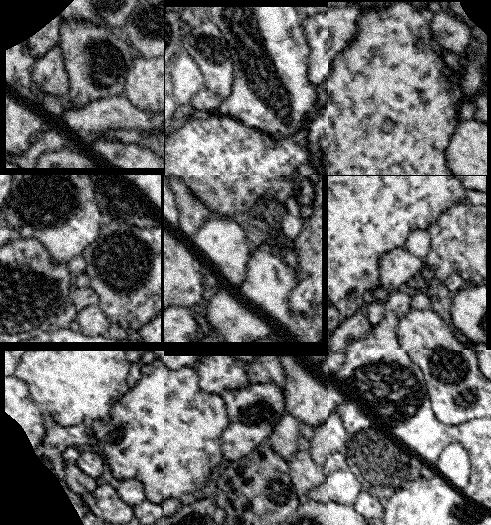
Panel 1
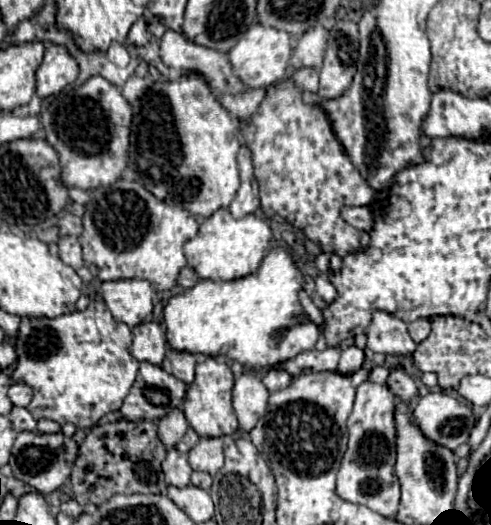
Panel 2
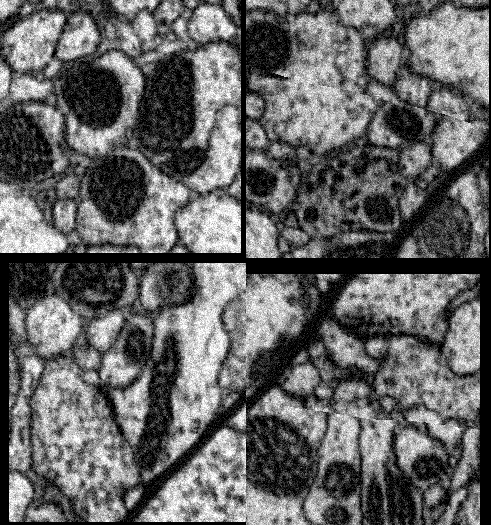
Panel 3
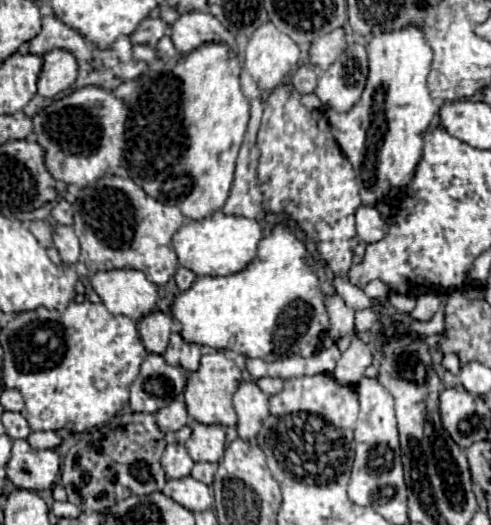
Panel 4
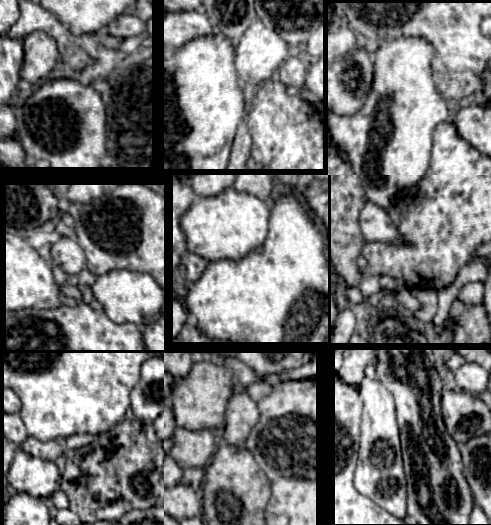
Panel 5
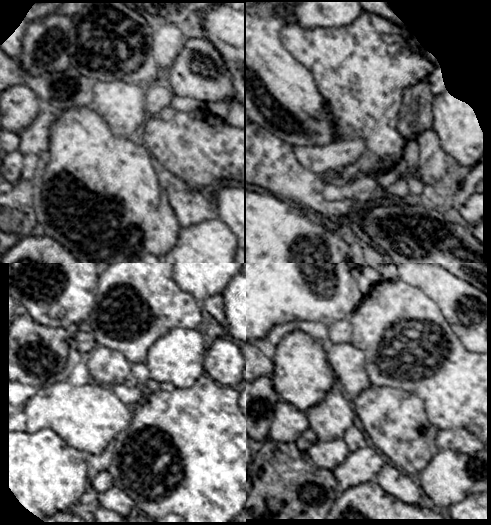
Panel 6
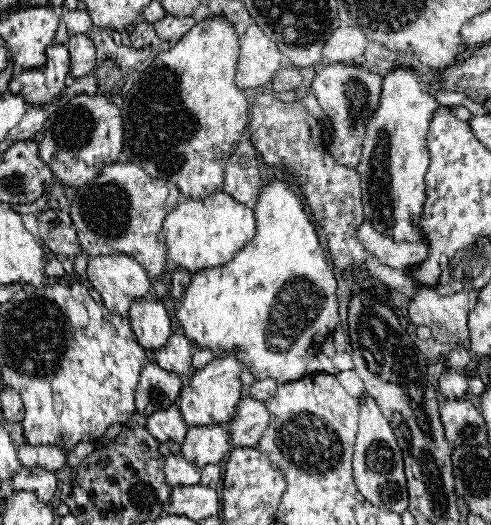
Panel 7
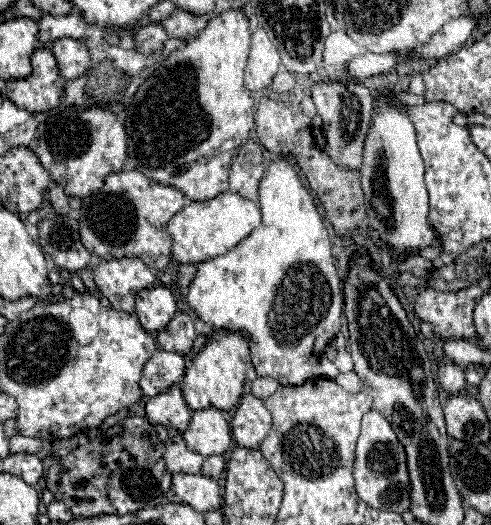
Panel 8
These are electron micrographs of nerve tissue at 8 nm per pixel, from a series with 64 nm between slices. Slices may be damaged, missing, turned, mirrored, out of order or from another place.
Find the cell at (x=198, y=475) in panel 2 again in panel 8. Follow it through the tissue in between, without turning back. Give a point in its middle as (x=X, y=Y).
(x=212, y=466)

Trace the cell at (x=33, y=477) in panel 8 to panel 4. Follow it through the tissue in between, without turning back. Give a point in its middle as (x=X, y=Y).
(x=29, y=469)

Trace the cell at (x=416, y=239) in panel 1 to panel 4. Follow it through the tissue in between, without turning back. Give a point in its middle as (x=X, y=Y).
(x=426, y=309)

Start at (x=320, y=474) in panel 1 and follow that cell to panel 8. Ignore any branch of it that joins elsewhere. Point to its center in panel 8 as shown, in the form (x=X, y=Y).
(x=180, y=459)

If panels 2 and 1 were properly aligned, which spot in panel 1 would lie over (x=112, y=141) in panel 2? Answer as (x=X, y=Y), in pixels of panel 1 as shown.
(x=78, y=198)

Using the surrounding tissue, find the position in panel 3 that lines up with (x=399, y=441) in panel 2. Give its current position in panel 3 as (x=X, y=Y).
(x=368, y=474)

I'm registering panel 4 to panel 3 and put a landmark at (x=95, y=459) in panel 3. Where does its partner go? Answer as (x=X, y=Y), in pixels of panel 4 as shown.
(x=321, y=186)

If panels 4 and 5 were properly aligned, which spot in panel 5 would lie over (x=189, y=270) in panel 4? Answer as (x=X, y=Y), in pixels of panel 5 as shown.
(x=201, y=256)

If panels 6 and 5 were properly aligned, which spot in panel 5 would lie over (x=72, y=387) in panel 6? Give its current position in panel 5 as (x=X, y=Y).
(x=24, y=245)

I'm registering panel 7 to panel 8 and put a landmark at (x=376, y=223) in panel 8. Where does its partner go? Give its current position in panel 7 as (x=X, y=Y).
(x=372, y=229)

